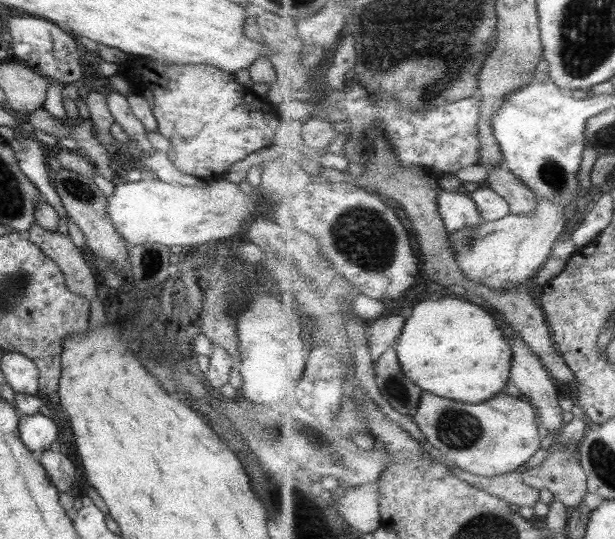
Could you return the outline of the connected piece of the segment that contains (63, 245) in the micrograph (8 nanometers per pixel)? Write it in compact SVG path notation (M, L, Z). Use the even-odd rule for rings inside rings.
M34 222L25 237L58 266L67 289L87 300L96 297L95 277L83 260L82 250L75 247L67 235L56 230L46 231Z

